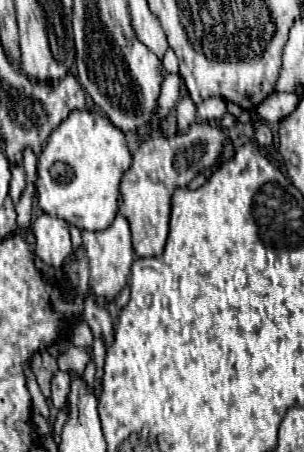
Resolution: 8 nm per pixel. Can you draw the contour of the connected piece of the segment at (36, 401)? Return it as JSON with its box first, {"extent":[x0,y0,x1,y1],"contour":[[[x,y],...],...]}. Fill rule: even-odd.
{"extent":[26,369,50,423],"contour":[[[26,369],[28,373],[28,387],[30,387],[30,395],[32,395],[32,407],[36,413],[40,413],[48,423],[50,423],[50,405],[48,405],[48,399],[40,393],[38,389],[38,383],[34,379],[34,373],[30,369]]]}

